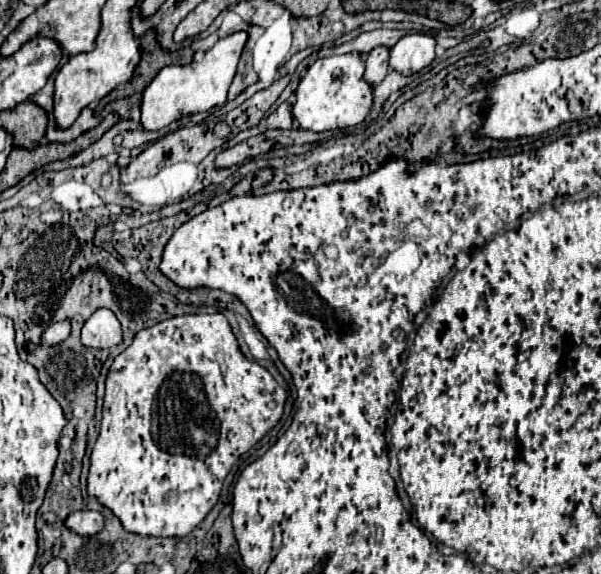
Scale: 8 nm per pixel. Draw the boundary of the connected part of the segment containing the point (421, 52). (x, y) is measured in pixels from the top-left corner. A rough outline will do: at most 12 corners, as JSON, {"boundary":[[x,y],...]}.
{"boundary":[[407,34],[393,48],[389,66],[403,76],[427,68],[435,38]]}

